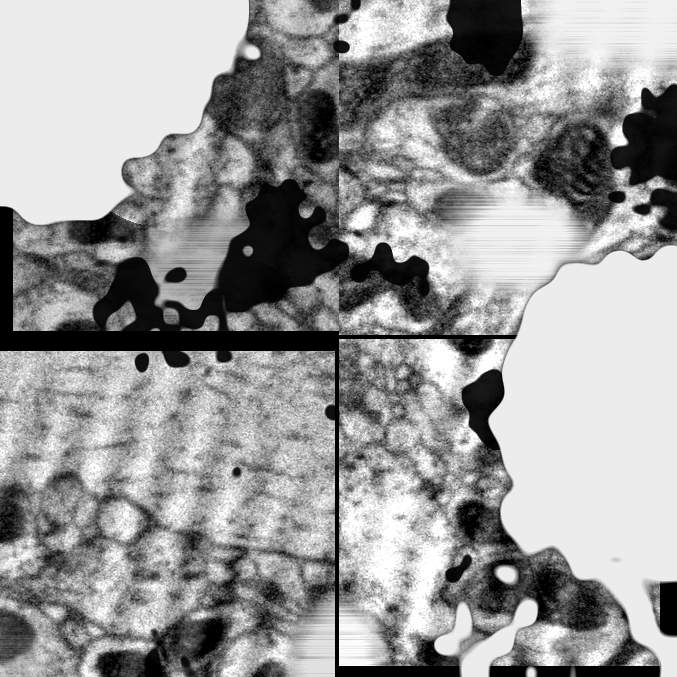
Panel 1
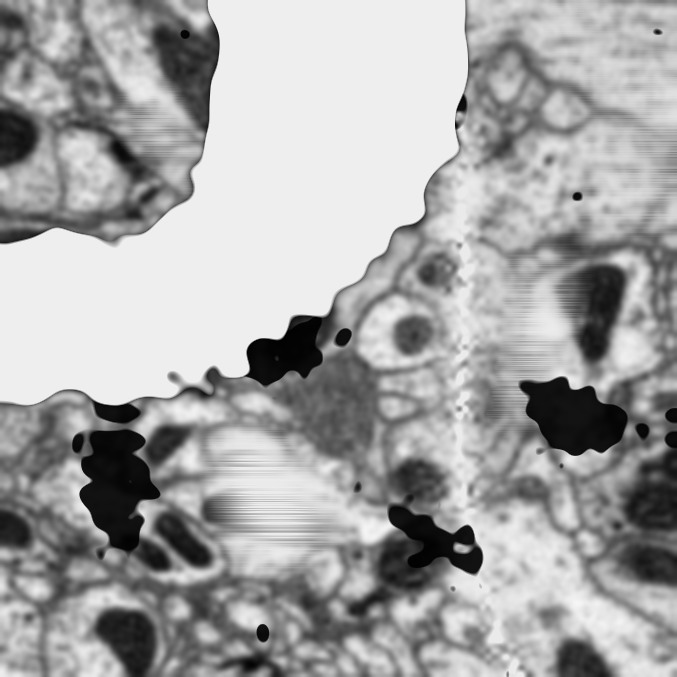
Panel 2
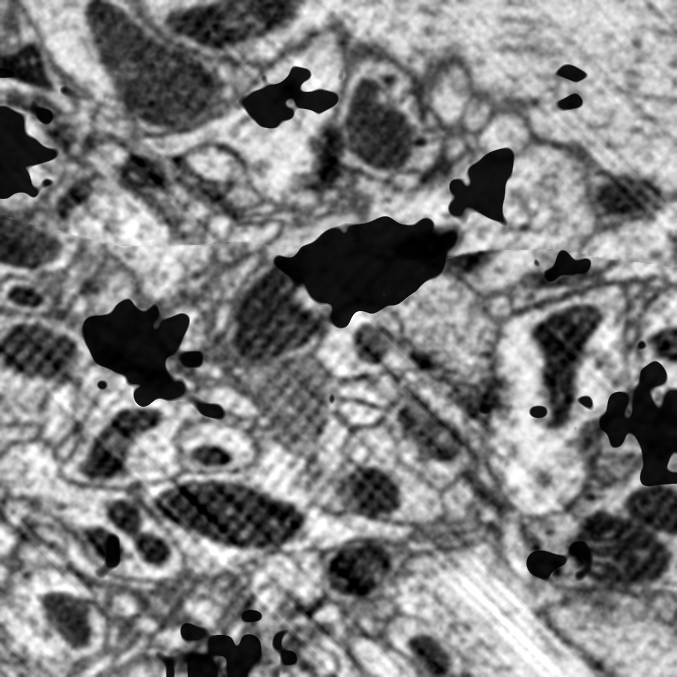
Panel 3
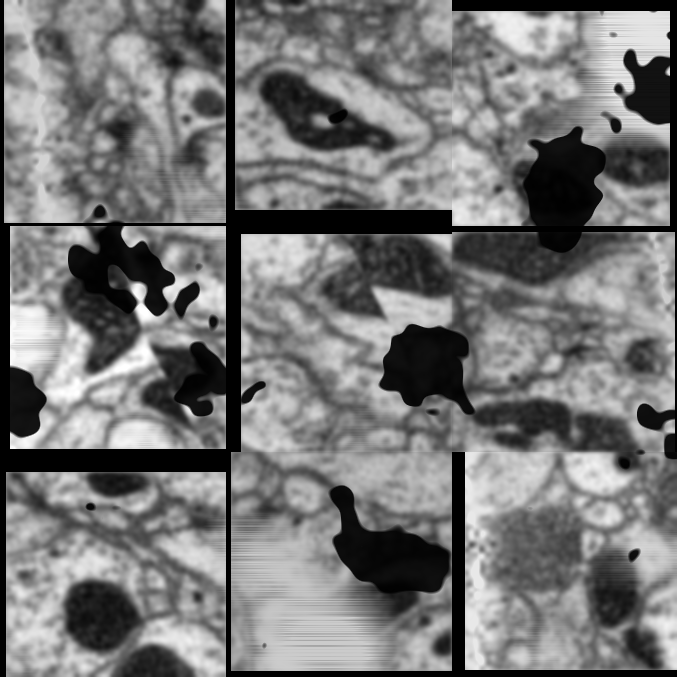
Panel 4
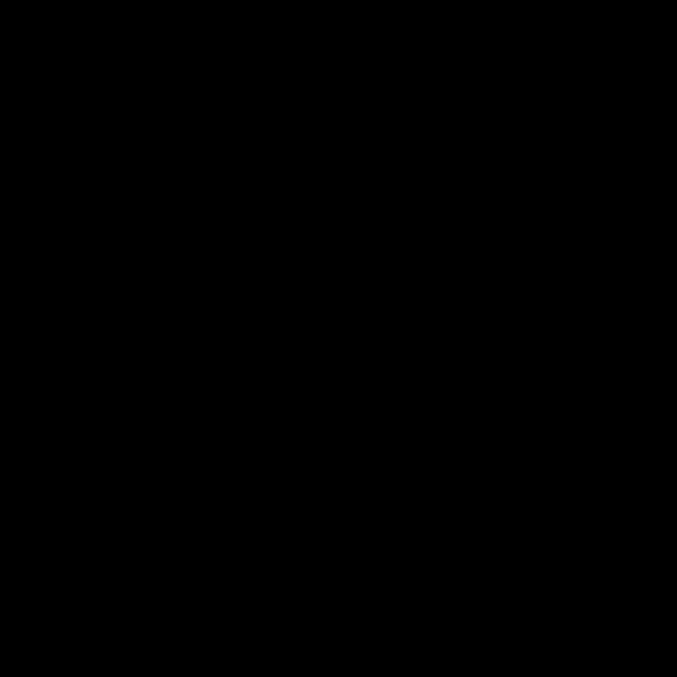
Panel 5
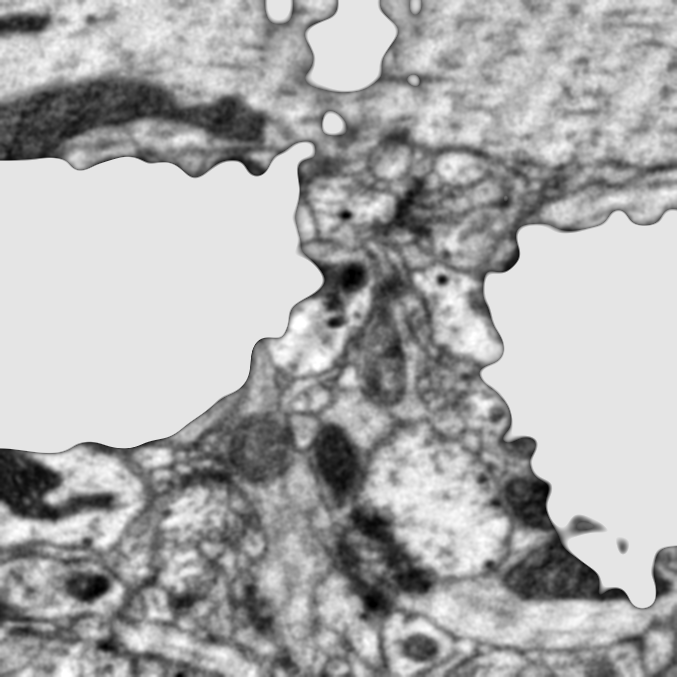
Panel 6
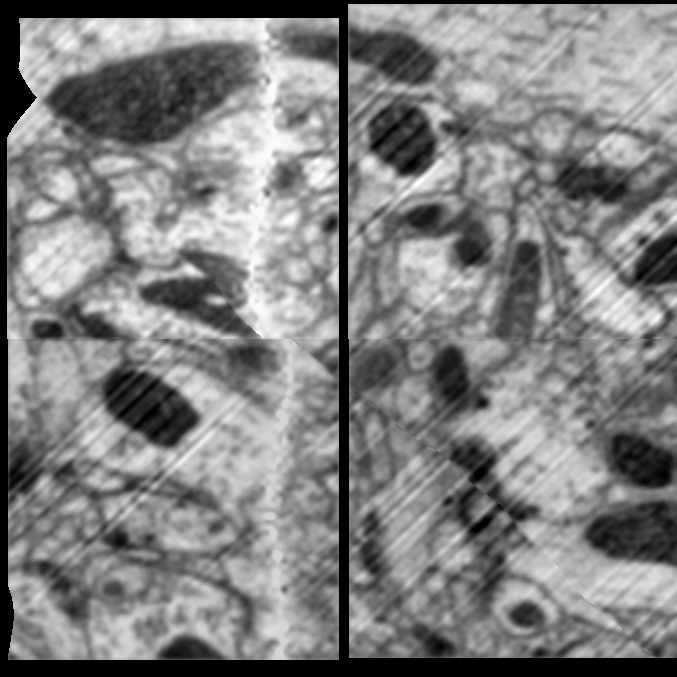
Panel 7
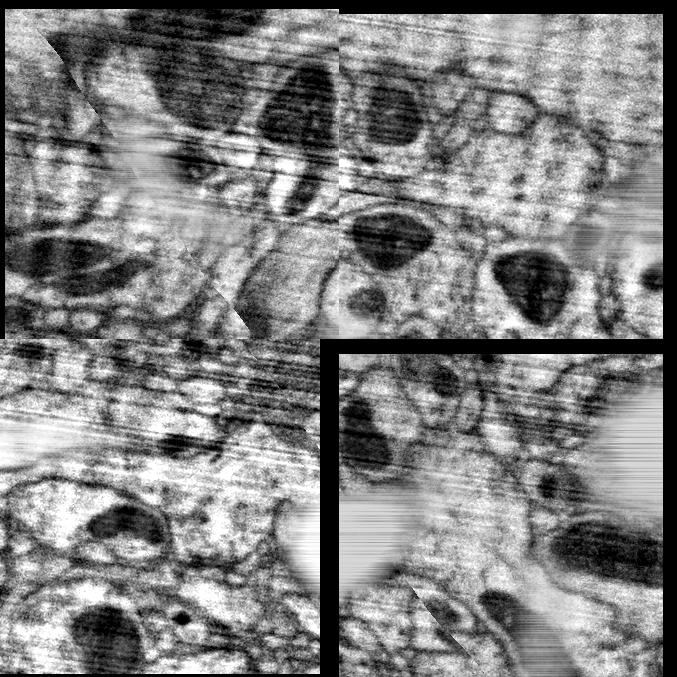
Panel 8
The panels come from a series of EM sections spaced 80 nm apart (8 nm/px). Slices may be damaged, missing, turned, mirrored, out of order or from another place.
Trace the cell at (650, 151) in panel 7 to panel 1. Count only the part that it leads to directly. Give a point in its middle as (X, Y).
(121, 521)

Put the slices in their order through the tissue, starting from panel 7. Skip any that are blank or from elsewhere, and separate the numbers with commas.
7, 6, 4, 1, 8, 2, 3

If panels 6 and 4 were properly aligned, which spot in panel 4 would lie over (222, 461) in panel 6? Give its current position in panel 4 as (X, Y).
(495, 561)

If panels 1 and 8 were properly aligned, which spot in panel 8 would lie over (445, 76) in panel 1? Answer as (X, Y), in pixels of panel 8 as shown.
(170, 36)

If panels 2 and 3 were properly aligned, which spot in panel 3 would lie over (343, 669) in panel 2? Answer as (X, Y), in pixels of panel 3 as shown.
(284, 671)

